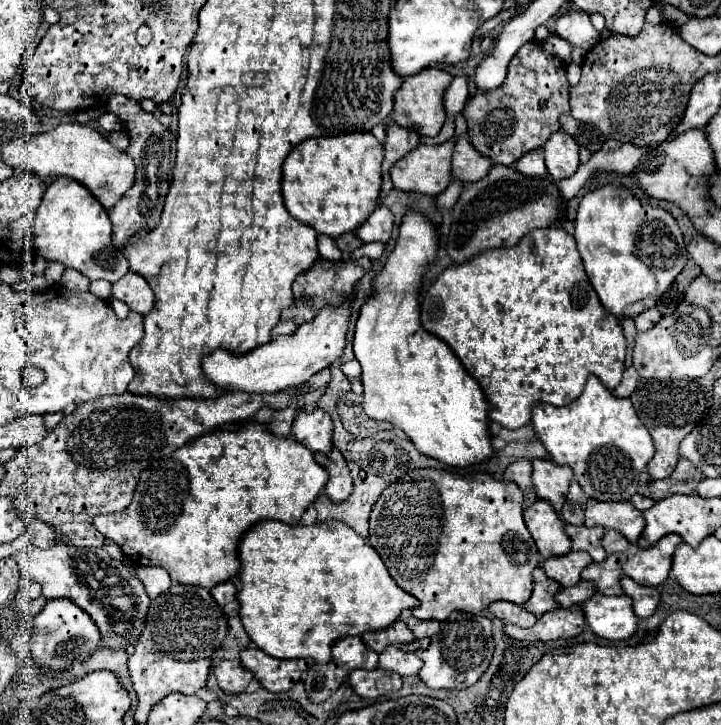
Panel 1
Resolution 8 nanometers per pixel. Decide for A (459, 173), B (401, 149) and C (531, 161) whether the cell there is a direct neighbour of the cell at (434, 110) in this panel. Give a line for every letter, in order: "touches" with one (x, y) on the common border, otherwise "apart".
A: apart
B: touches (405, 127)
C: apart

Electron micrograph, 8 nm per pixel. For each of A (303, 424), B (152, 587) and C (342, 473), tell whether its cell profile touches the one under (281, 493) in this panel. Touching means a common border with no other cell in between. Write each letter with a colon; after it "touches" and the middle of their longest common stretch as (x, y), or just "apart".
A: touches (302, 444)
B: touches (160, 567)
C: touches (324, 467)

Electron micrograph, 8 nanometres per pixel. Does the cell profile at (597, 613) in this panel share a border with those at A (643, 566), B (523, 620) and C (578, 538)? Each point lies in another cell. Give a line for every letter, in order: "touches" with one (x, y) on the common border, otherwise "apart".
A: apart
B: apart
C: apart

